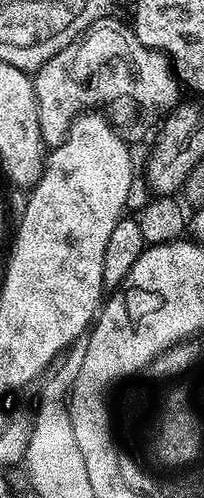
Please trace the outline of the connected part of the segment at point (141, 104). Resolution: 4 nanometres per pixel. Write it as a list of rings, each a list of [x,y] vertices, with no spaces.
[[[112,16],[99,17],[86,32],[71,41],[62,51],[58,51],[58,55],[54,55],[40,69],[35,70],[38,123],[45,146],[55,147],[64,142],[69,125],[77,114],[91,106],[88,104],[91,103],[92,97],[108,105],[107,112],[112,124],[132,143],[135,143],[152,124],[155,126],[177,104],[175,101],[182,91],[168,58],[163,53],[147,49],[138,39],[131,24],[124,22],[123,25],[118,18]]]

